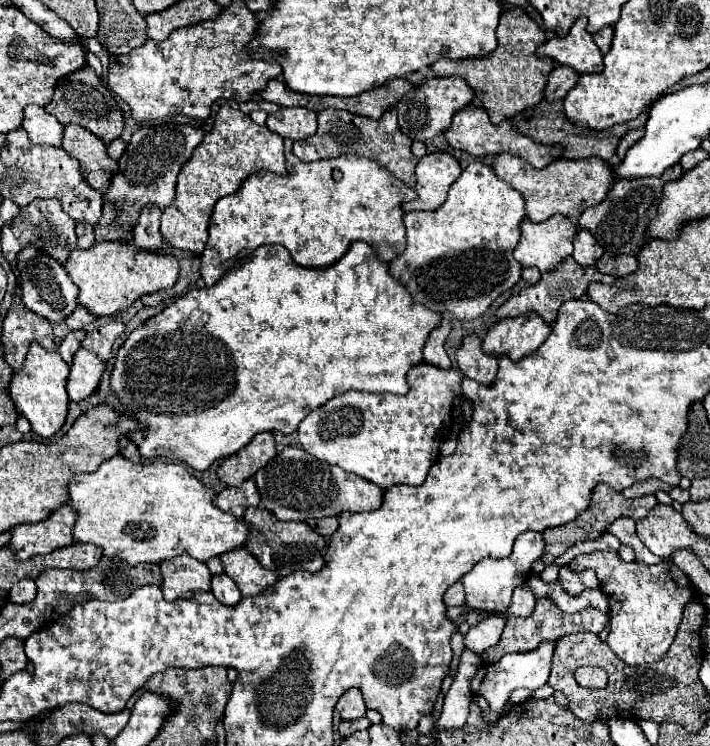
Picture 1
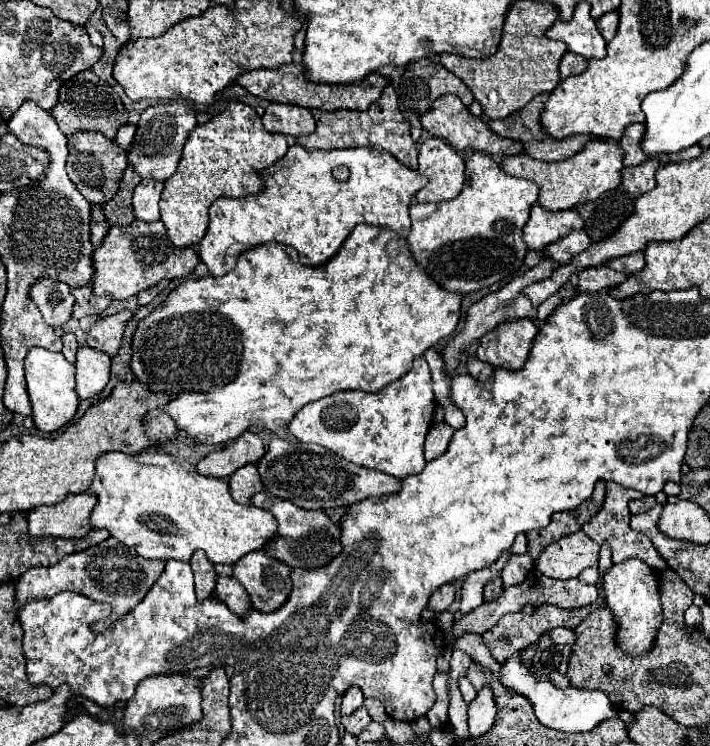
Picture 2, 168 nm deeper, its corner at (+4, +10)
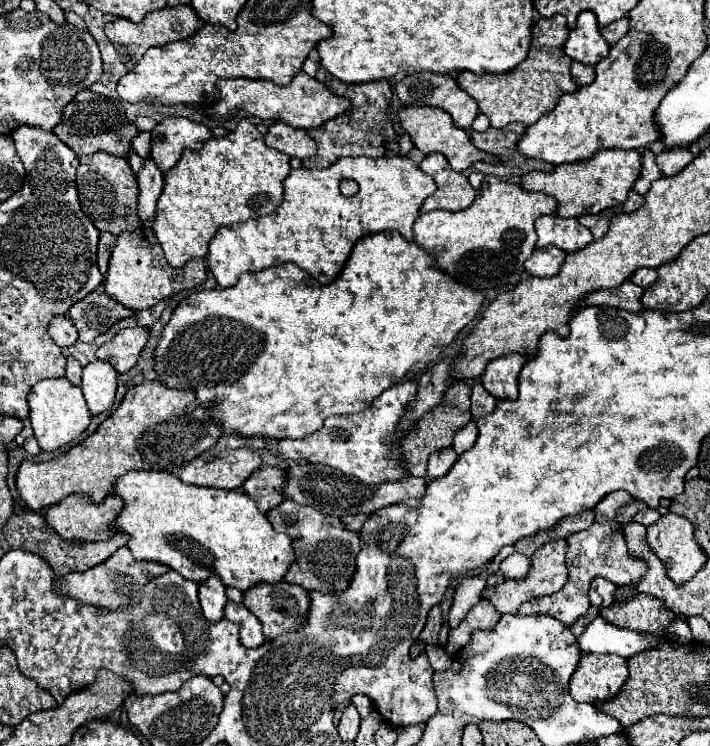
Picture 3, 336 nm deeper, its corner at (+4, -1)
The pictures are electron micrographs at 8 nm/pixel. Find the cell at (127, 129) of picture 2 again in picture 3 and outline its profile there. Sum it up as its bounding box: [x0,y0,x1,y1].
[133,133,151,159]

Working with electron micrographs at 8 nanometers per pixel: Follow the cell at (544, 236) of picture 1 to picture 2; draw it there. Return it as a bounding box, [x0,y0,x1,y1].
[523,204,583,250]

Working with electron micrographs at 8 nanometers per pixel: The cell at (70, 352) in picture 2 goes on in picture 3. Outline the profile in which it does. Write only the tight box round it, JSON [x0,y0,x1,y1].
[65,357,81,385]

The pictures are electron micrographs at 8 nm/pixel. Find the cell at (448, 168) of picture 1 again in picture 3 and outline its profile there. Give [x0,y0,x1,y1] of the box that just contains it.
[419,153,475,213]

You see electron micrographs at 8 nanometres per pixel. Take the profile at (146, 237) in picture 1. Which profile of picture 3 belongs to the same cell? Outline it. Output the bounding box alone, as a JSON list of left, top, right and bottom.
[137,157,163,223]

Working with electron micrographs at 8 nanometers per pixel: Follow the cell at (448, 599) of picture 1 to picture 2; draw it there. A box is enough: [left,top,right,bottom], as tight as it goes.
[429,584,455,614]

